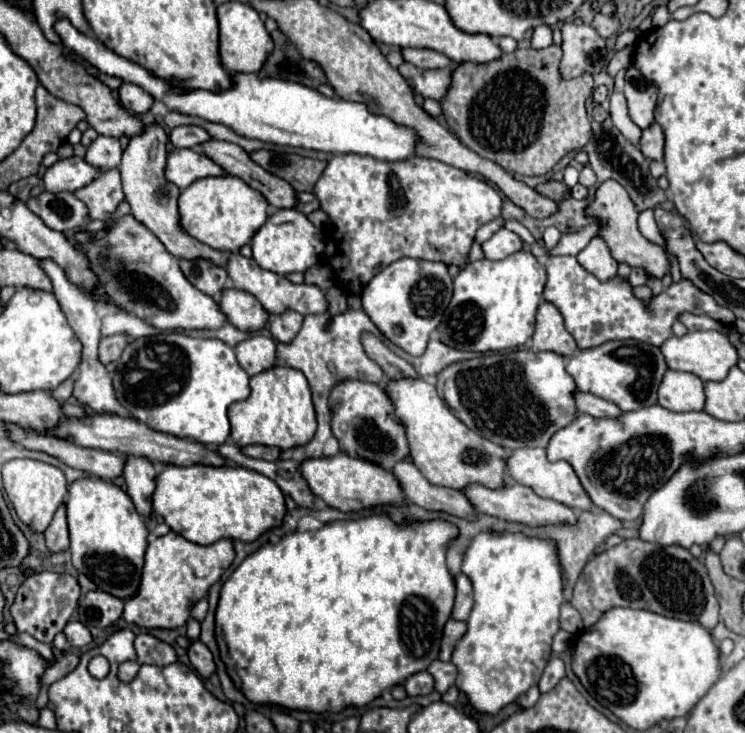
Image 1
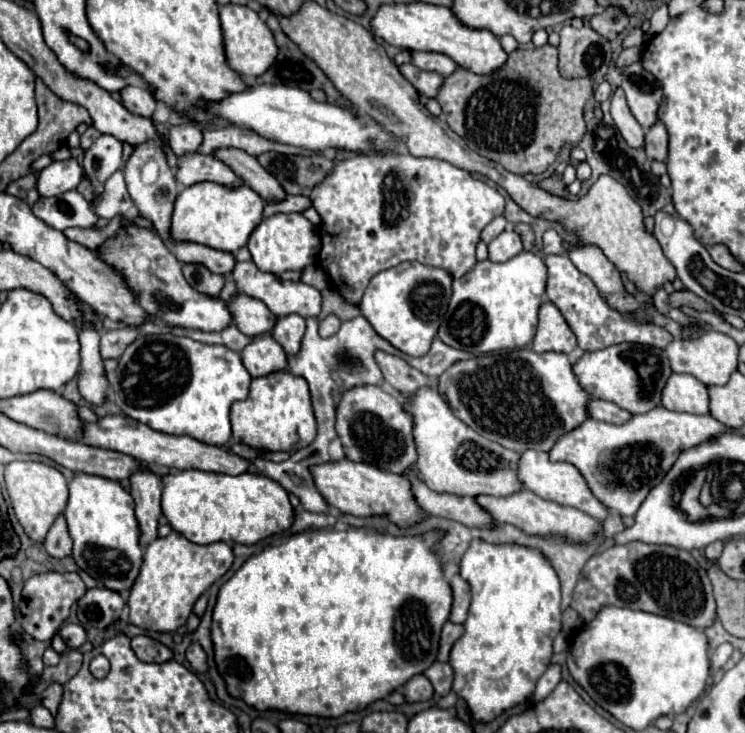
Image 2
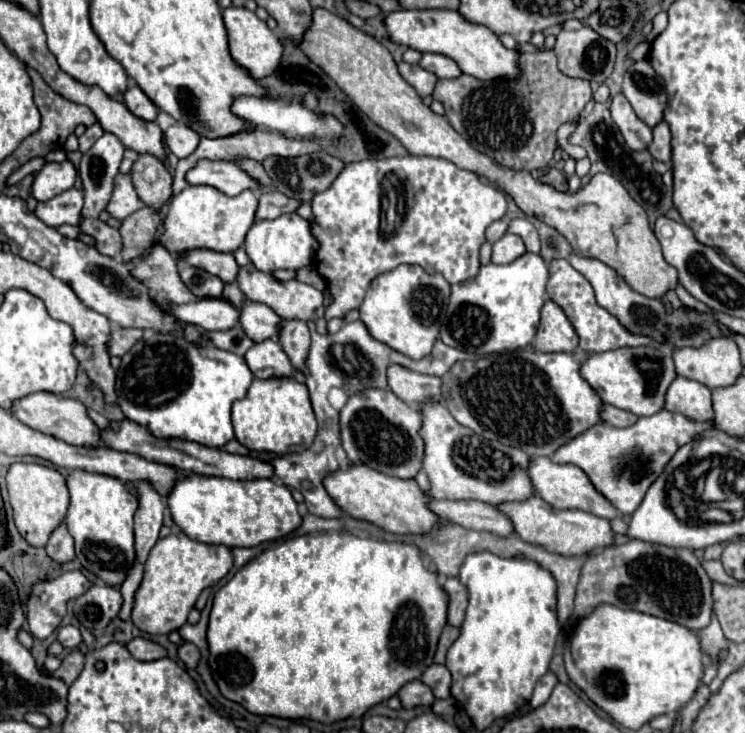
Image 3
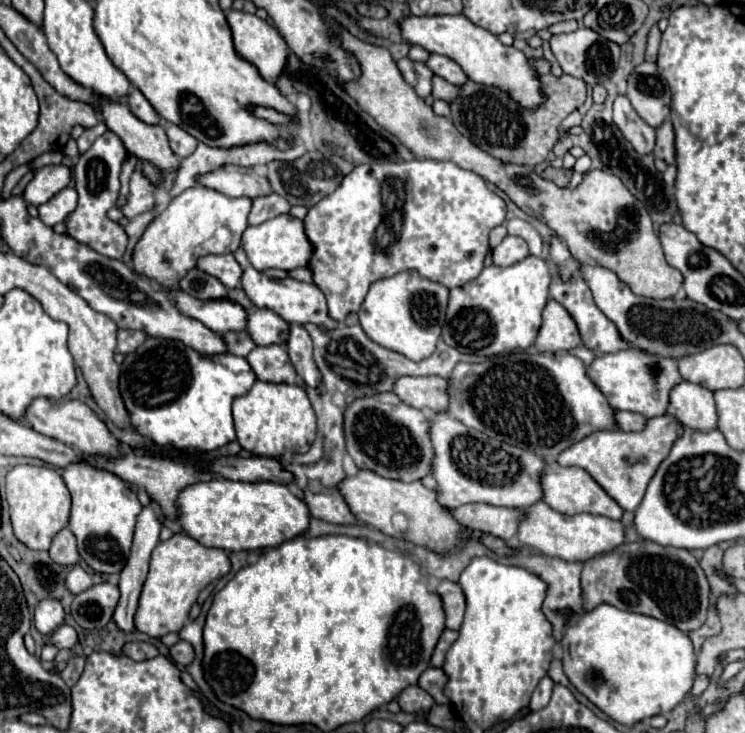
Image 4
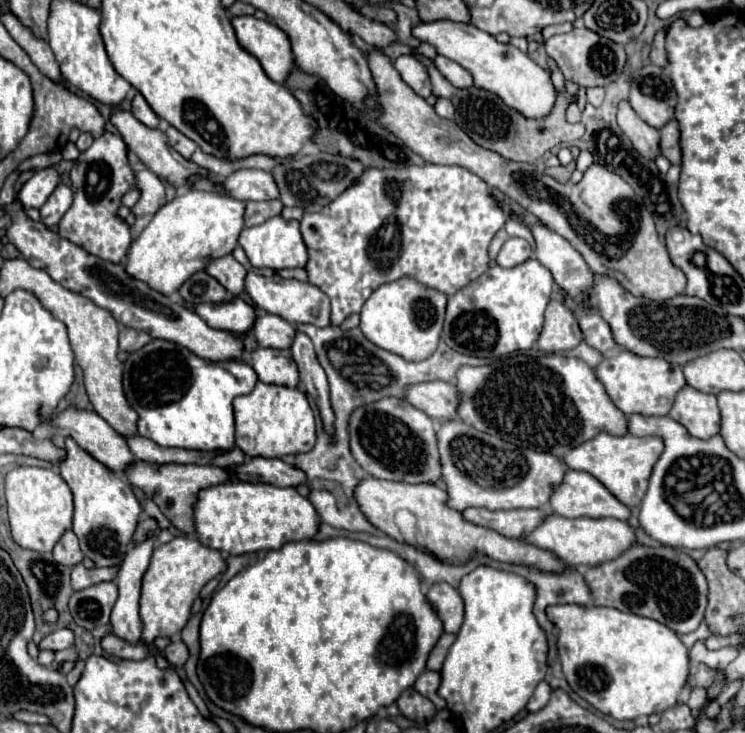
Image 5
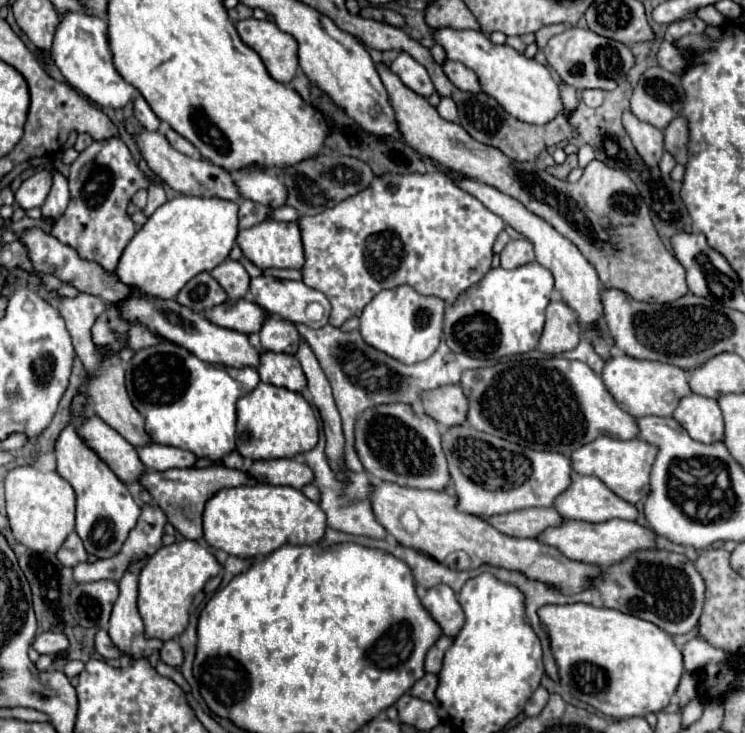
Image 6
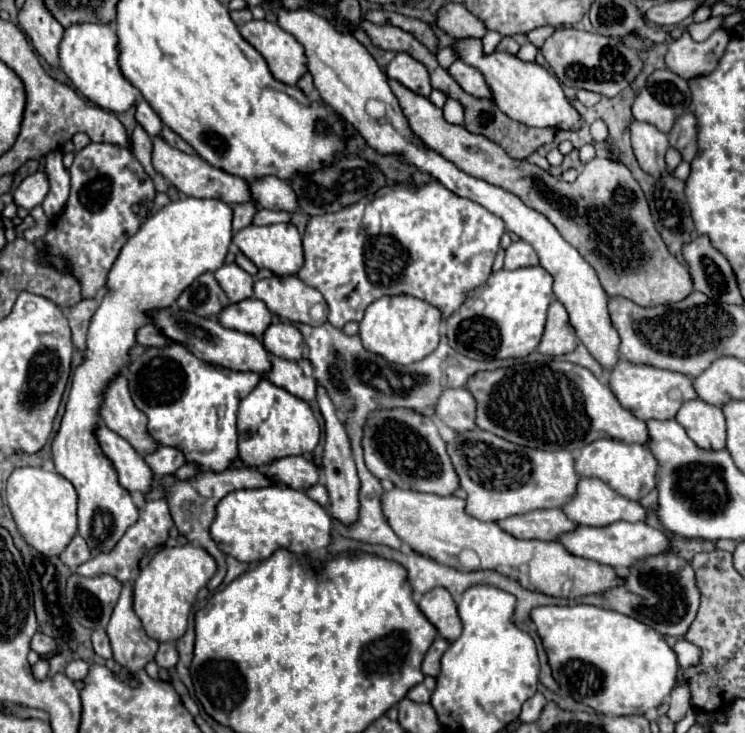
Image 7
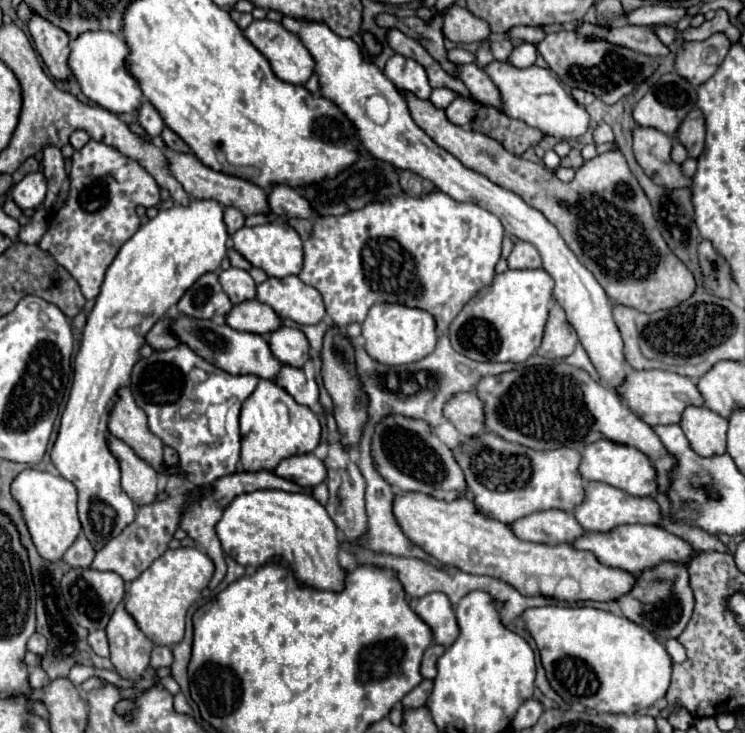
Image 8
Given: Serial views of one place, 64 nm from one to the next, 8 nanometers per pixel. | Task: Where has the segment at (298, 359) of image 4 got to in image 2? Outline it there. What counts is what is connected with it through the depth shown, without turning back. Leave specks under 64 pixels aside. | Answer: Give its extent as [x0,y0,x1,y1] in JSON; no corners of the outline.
[272,314,306,354]

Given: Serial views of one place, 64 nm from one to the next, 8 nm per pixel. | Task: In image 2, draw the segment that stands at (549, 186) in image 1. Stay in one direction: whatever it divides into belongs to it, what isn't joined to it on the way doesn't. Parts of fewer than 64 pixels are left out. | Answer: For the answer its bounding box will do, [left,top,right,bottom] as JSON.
[538,174,566,196]

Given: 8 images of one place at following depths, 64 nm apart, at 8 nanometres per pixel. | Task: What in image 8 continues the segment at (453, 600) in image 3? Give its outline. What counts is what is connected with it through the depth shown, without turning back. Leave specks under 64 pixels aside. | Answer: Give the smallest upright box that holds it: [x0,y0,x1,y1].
[414,592,460,646]

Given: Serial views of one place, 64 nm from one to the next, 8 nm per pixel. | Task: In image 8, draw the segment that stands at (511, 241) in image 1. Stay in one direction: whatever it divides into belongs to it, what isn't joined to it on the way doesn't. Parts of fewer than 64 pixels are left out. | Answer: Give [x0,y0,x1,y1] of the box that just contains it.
[508,240,542,268]

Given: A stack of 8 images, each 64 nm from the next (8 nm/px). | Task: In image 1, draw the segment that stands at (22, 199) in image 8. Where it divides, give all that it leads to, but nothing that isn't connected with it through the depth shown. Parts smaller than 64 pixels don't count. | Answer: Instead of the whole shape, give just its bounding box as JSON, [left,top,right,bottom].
[44,156,102,192]

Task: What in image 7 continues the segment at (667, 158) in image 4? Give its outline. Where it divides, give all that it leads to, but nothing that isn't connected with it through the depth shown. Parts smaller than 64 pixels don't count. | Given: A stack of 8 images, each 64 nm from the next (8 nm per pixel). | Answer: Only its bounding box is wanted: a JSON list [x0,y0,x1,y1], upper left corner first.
[668,112,698,162]

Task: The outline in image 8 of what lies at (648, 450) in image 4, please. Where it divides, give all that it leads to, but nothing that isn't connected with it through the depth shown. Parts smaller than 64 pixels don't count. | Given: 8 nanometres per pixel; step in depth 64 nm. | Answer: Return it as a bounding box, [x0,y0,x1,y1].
[578,438,658,498]

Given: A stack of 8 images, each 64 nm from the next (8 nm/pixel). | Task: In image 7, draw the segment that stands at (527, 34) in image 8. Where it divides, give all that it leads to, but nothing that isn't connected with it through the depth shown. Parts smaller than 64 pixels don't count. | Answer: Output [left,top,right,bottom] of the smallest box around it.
[528,26,556,48]

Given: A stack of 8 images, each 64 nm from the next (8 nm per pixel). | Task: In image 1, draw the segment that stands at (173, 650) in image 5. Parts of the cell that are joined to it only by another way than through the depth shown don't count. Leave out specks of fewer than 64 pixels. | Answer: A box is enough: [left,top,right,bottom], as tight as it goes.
[188,642,216,678]

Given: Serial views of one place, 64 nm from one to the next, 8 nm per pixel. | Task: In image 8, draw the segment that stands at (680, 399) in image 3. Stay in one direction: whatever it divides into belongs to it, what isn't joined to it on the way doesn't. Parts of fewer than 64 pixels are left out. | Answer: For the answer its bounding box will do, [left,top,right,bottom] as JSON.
[680,406,728,454]

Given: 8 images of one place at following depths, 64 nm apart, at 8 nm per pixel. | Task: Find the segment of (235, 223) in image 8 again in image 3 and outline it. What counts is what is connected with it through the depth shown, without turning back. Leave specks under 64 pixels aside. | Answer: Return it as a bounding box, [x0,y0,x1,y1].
[256,190,302,220]

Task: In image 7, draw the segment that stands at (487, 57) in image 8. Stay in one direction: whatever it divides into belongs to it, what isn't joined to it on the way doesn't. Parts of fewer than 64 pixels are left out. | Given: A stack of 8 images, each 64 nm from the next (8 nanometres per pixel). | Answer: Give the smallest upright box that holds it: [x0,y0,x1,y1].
[482,32,502,54]

